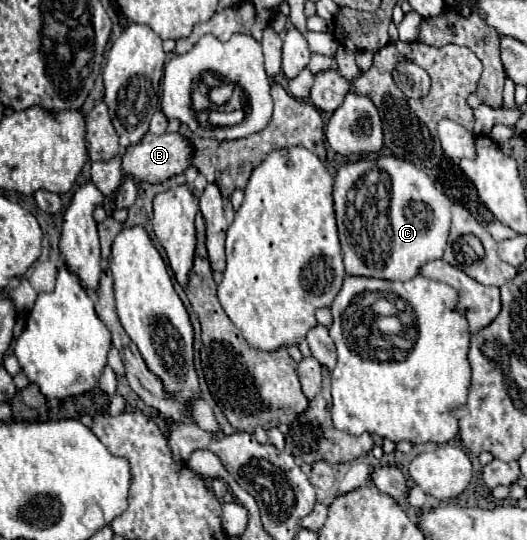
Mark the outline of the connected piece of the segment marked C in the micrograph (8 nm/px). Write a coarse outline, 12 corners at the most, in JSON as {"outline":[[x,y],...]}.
{"outline":[[347,163],[347,275],[407,281],[443,257],[451,201],[413,163]]}

